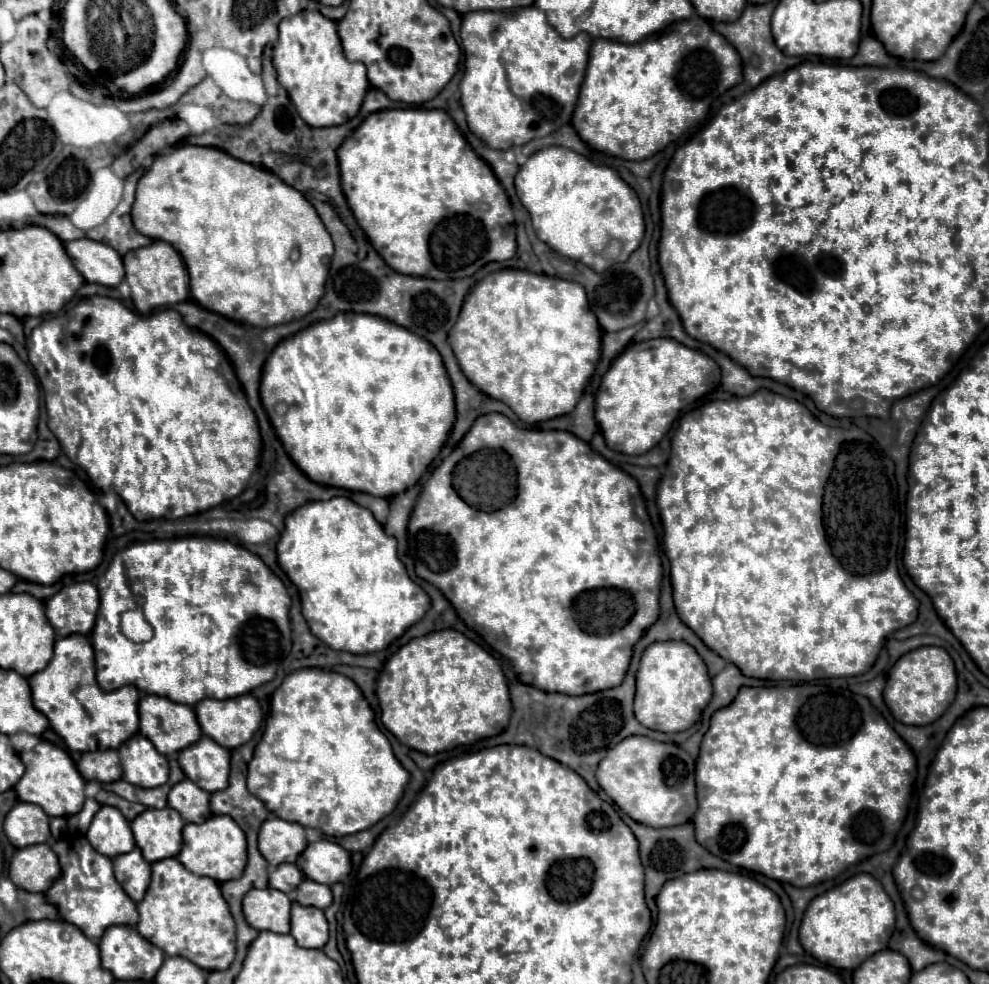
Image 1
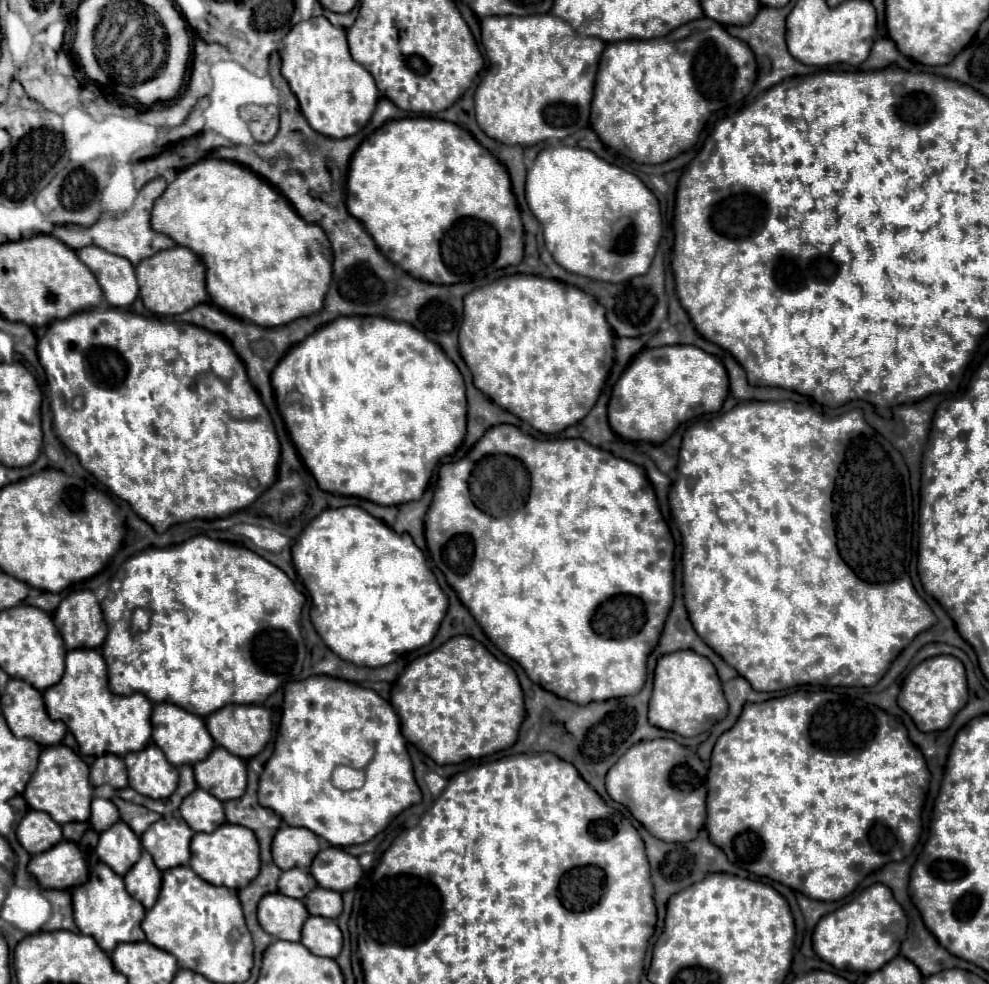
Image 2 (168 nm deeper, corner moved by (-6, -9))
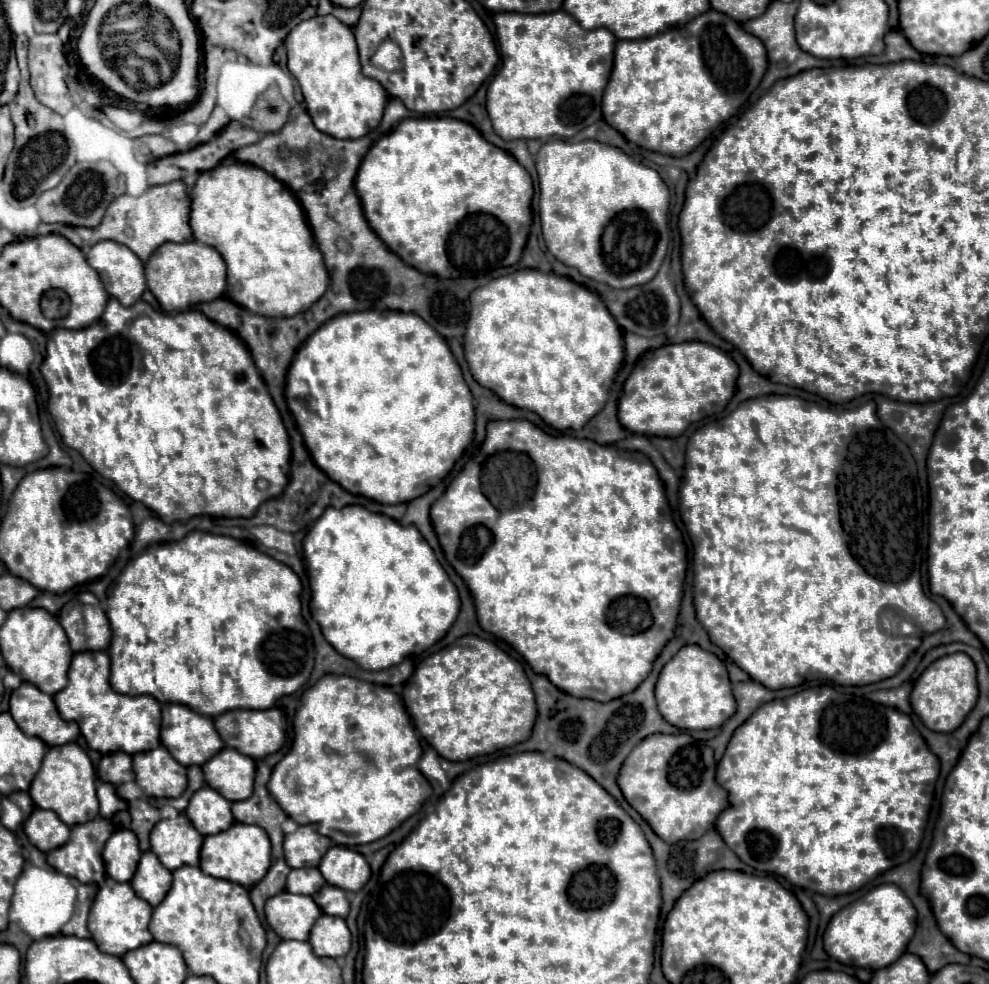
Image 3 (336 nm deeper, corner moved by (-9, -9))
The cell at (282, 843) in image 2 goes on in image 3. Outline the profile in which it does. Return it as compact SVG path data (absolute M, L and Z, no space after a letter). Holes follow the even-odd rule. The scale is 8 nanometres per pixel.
M306 824L298 826L296 832L288 834L284 840L284 856L290 868L304 868L304 866L318 866L324 852L332 846L328 836L322 836L316 826Z

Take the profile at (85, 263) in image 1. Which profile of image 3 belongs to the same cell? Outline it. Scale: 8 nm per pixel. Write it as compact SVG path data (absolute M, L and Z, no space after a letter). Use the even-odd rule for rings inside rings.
M104 240L88 250L86 260L98 272L110 296L116 296L124 306L140 300L146 290L144 264L128 246Z

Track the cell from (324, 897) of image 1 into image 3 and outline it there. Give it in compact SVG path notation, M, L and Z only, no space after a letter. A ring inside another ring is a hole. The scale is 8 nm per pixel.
M324 886L324 888L314 896L314 900L316 900L316 904L322 908L324 914L340 916L340 918L346 918L346 916L348 916L350 904L348 904L346 892L344 892L342 888Z

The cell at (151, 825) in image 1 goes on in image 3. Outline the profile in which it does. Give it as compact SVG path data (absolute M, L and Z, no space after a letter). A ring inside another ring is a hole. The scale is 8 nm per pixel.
M180 814L174 820L160 820L150 832L150 846L160 862L168 870L176 870L180 866L198 866L200 864L200 848L202 834L196 832L186 814Z

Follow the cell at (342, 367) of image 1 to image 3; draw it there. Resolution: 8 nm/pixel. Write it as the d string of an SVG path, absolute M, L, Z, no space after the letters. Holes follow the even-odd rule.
M364 310L364 312L338 314L338 316L330 318L298 348L294 362L288 370L286 402L304 436L304 444L306 444L308 452L312 454L314 462L318 464L318 468L322 468L344 490L372 498L380 504L402 504L402 502L410 502L410 500L426 494L432 486L436 486L452 470L456 460L462 456L462 452L474 438L474 404L472 404L470 388L466 386L466 382L462 378L462 370L460 370L458 362L454 360L446 340L428 322L424 322L420 316L416 316L412 312Z

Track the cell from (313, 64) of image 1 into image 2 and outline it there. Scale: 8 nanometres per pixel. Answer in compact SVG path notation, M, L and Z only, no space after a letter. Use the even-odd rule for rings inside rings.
M319 16L293 26L283 44L281 74L297 96L299 108L309 126L329 138L357 134L369 122L379 92L373 76L351 58L345 30L329 24L325 16Z

